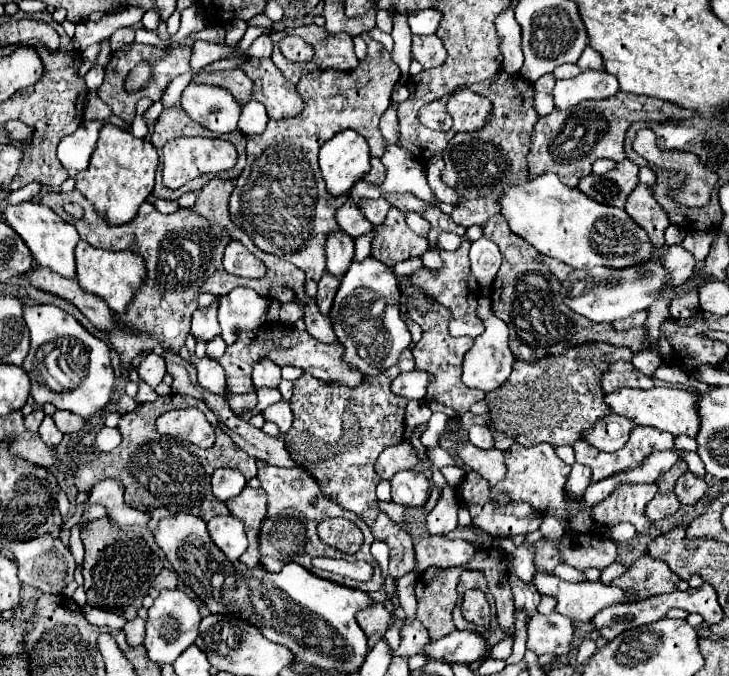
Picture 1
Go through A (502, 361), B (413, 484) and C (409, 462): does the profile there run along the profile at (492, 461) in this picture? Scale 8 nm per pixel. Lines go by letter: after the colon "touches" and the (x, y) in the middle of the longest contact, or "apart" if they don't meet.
A: apart
B: apart
C: apart

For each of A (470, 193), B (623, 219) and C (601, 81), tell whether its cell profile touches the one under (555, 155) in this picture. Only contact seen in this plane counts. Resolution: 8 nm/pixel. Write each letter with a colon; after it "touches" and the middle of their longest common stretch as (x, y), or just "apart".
A: touches (528, 148)
B: touches (558, 178)
C: touches (588, 99)

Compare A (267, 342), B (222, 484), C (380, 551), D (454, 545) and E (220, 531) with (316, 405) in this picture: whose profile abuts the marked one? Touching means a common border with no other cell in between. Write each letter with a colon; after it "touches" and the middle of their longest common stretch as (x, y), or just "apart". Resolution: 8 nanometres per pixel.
A: touches (332, 385)
B: apart
C: touches (388, 553)
D: touches (414, 554)
E: apart

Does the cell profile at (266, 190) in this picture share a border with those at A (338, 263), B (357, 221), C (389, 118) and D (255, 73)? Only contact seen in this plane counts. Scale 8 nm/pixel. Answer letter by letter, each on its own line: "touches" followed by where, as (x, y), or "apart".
A: touches (324, 249)
B: touches (335, 215)
C: touches (379, 122)
D: touches (295, 114)

